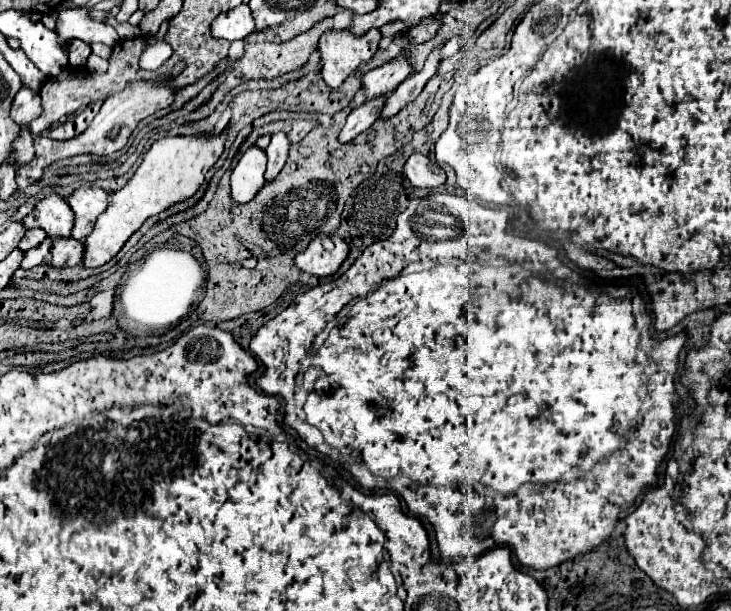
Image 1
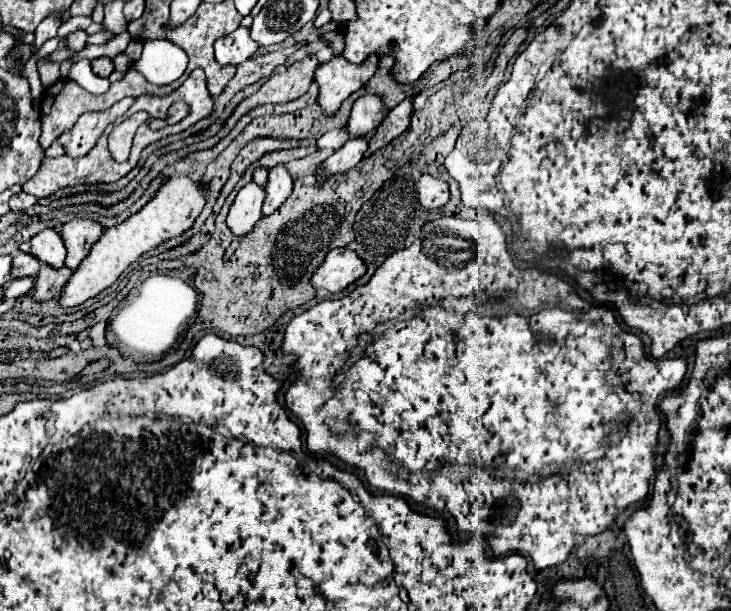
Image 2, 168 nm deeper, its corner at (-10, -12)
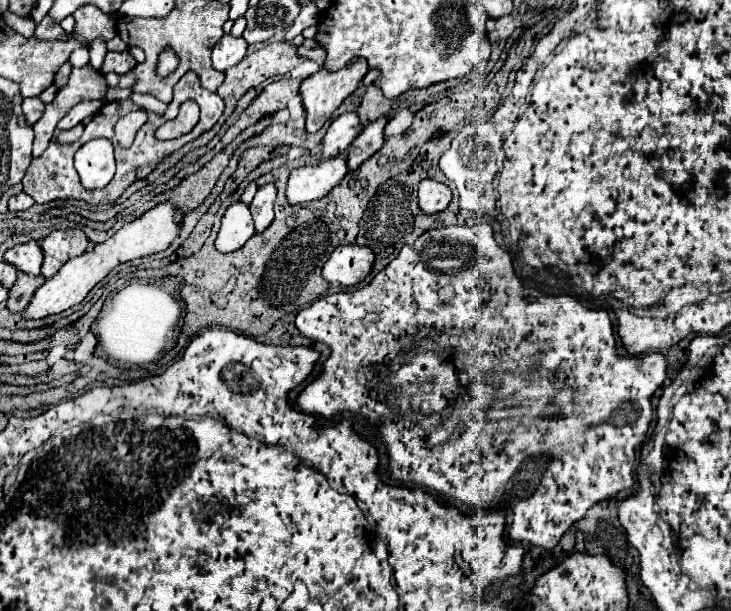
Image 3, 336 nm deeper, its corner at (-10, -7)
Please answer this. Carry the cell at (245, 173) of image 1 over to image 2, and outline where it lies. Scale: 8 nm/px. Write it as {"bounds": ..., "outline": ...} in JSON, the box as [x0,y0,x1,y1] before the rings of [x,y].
{"bounds":[226,182,264,238],"outline":[[[254,182],[246,184],[238,192],[238,196],[226,216],[228,230],[232,230],[232,234],[238,238],[252,232],[254,224],[262,218],[262,214],[260,214],[262,202],[264,202],[264,188],[260,188]]]}

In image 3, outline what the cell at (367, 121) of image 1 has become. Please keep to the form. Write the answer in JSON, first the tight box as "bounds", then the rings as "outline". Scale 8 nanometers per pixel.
{"bounds":[286,155,348,203],"outline":[[[348,155],[324,159],[318,165],[304,165],[290,173],[286,197],[290,203],[306,203],[324,197],[348,173]]]}

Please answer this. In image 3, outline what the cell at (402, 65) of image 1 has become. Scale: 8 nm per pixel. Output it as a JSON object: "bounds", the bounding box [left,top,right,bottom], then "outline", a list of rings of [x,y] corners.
{"bounds":[322,111,362,159],"outline":[[[356,111],[342,113],[340,117],[336,117],[322,139],[322,157],[326,159],[344,153],[352,145],[352,141],[360,135],[360,131],[362,131],[362,121]]]}

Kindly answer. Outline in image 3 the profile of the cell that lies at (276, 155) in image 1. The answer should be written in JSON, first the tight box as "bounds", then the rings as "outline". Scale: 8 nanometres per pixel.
{"bounds":[250,183,276,233],"outline":[[[266,183],[258,189],[254,201],[250,203],[250,211],[254,217],[256,233],[262,233],[274,219],[274,201],[276,201],[276,185]]]}

